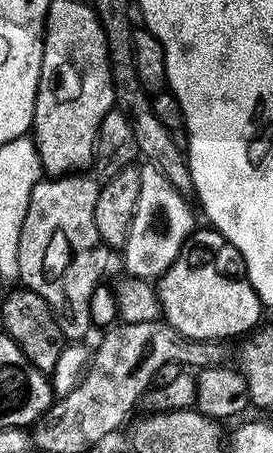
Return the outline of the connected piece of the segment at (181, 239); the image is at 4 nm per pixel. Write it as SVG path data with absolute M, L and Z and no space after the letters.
M148 164L142 165L140 172L139 204L135 204L135 216L120 254L125 261L126 275L156 280L171 268L171 264L175 264L195 229L195 223L193 210L185 203L188 202L186 195L180 194L163 172Z

